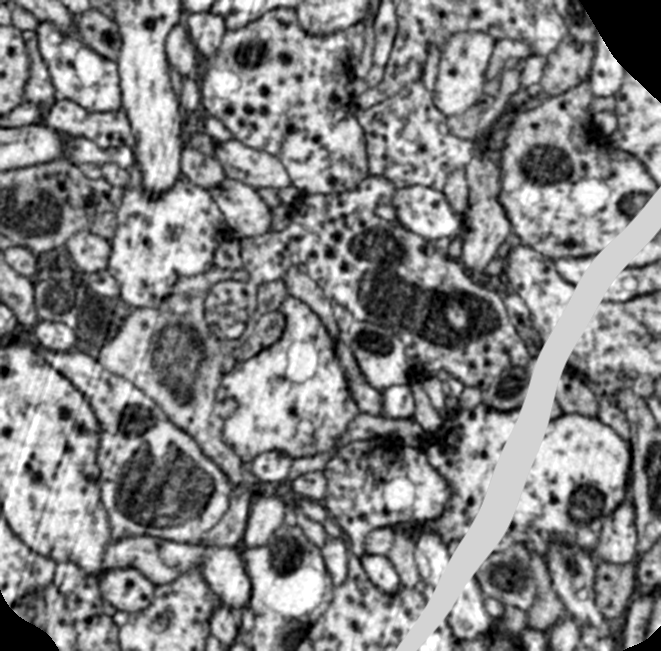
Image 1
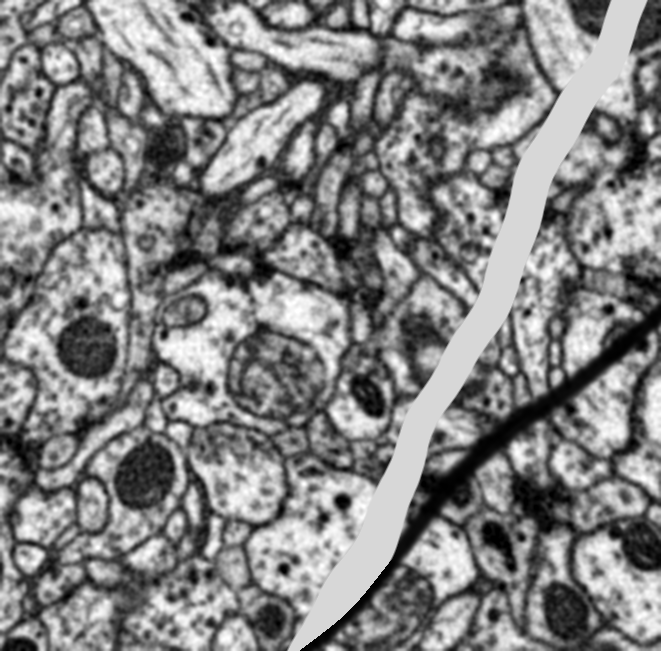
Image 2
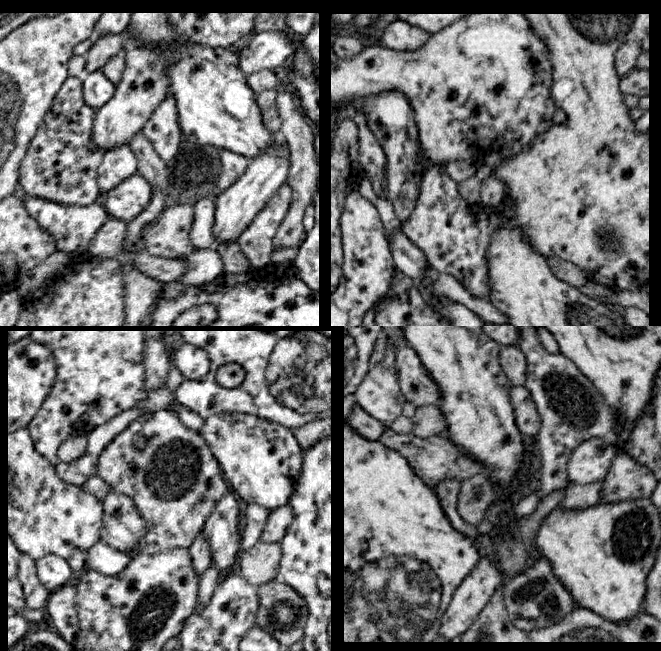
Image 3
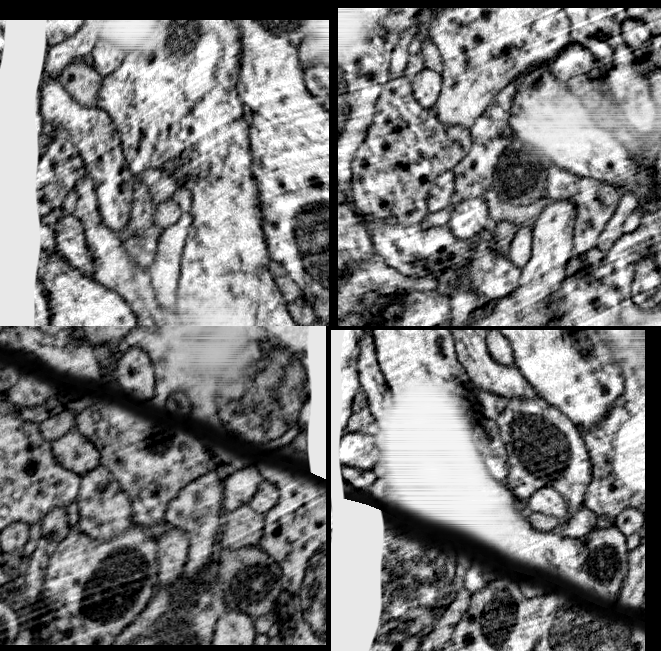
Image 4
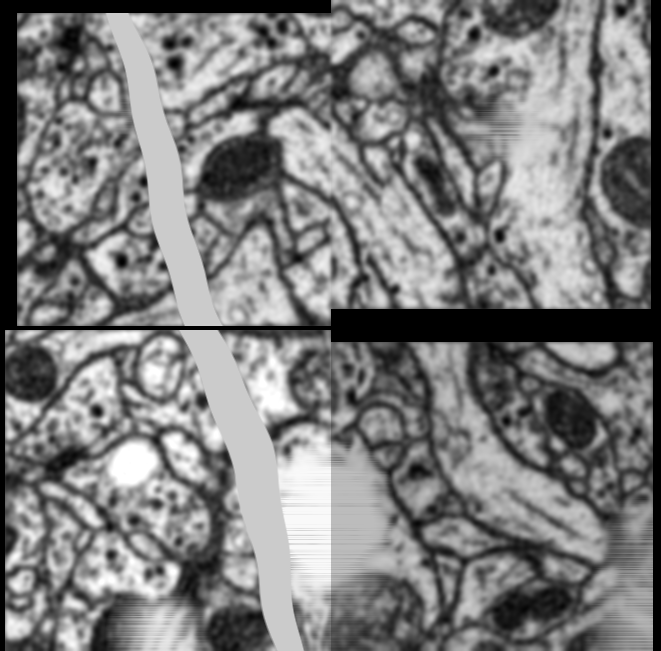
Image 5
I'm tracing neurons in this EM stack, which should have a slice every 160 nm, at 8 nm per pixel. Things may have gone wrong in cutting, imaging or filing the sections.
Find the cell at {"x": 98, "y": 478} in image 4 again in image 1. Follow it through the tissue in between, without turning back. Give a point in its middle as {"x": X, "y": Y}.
{"x": 164, "y": 560}

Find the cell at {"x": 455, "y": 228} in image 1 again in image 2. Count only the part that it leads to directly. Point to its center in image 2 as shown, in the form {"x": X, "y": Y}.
{"x": 426, "y": 255}

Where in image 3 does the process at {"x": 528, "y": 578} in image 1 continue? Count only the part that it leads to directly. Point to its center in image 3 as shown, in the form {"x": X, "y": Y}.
{"x": 281, "y": 613}

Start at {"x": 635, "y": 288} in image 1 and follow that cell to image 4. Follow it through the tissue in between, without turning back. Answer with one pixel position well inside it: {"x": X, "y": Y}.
{"x": 544, "y": 500}

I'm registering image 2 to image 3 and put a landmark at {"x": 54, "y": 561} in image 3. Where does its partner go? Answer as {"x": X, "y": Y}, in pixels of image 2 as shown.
{"x": 36, "y": 550}

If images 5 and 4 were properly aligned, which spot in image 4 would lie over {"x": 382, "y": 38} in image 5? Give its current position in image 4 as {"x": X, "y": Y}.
{"x": 74, "y": 76}

